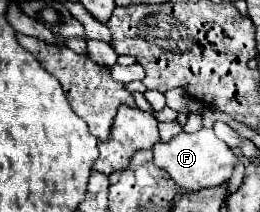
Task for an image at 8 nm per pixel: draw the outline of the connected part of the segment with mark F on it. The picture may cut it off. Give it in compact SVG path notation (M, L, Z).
M201 128L195 134L181 132L177 136L173 136L169 142L157 142L151 148L151 152L153 152L155 166L165 170L179 188L185 188L189 192L197 192L197 190L219 186L221 182L227 182L231 178L233 164L237 160L235 152L231 148L227 148L227 144L221 142L213 134L211 128Z

